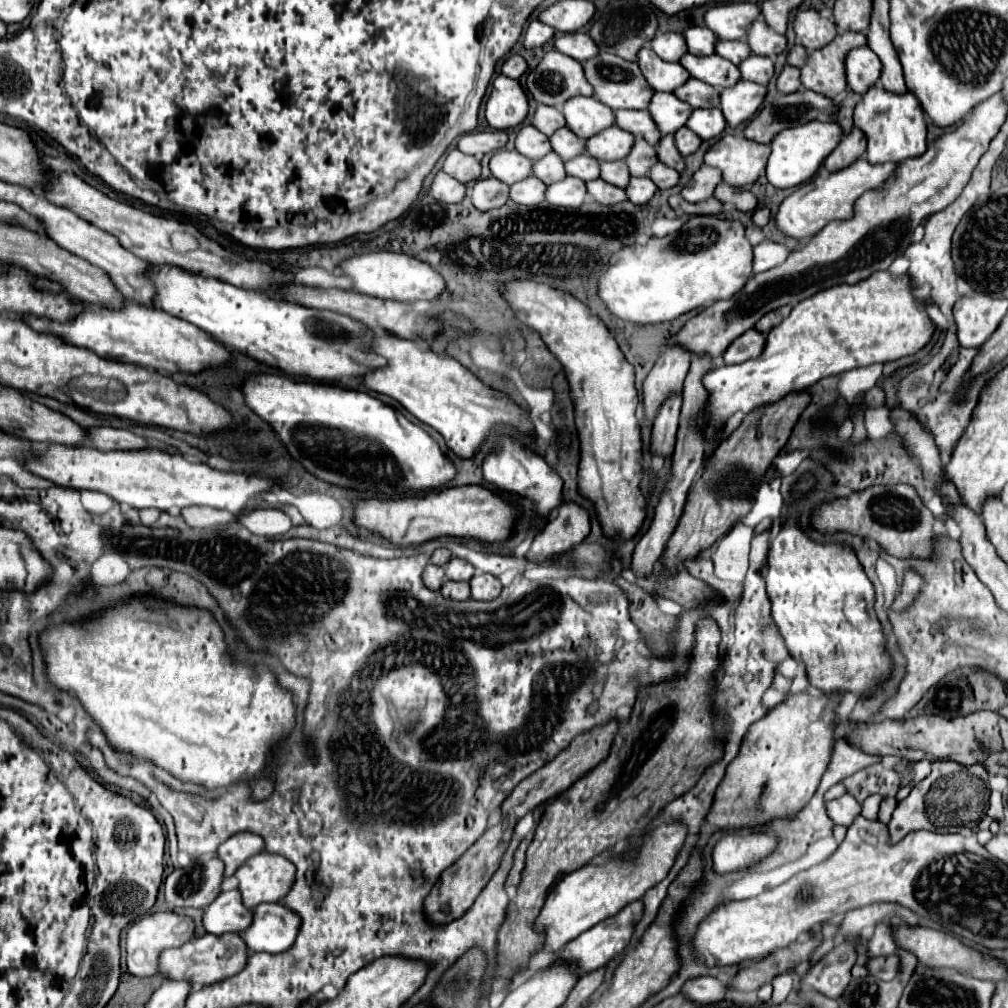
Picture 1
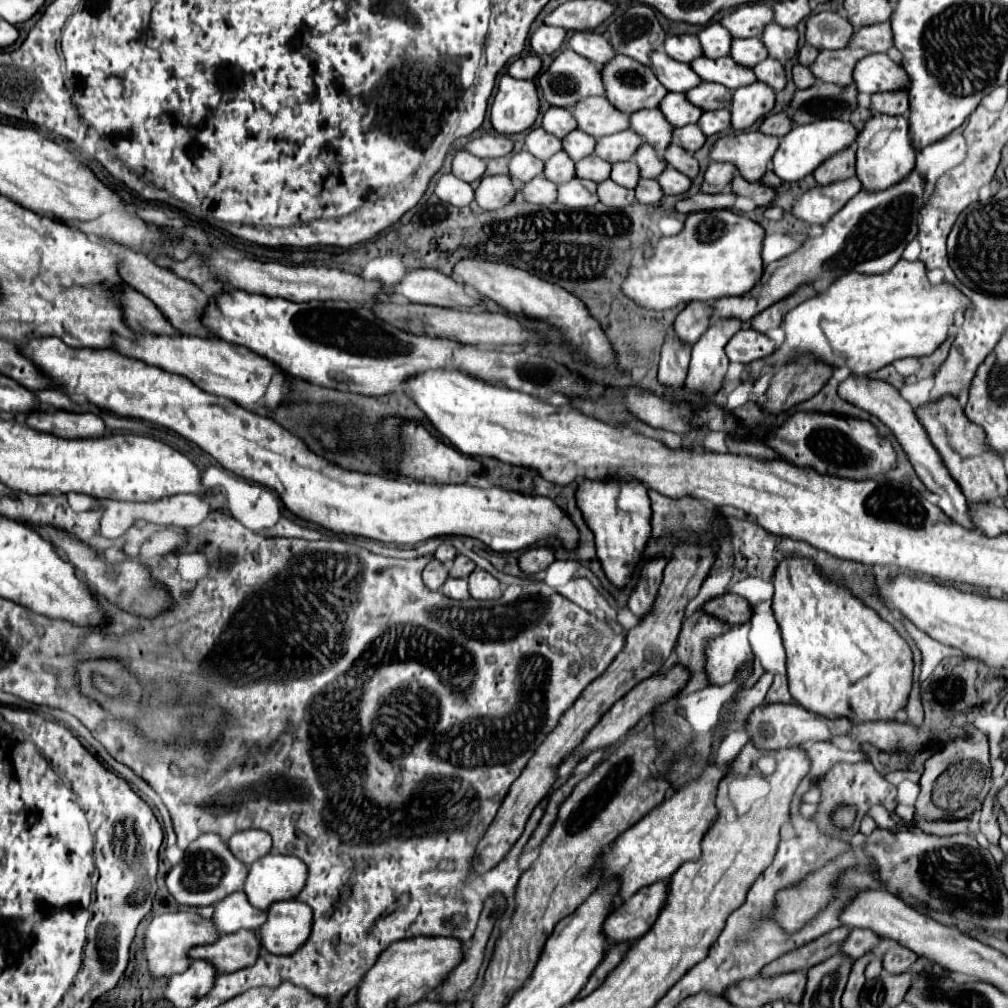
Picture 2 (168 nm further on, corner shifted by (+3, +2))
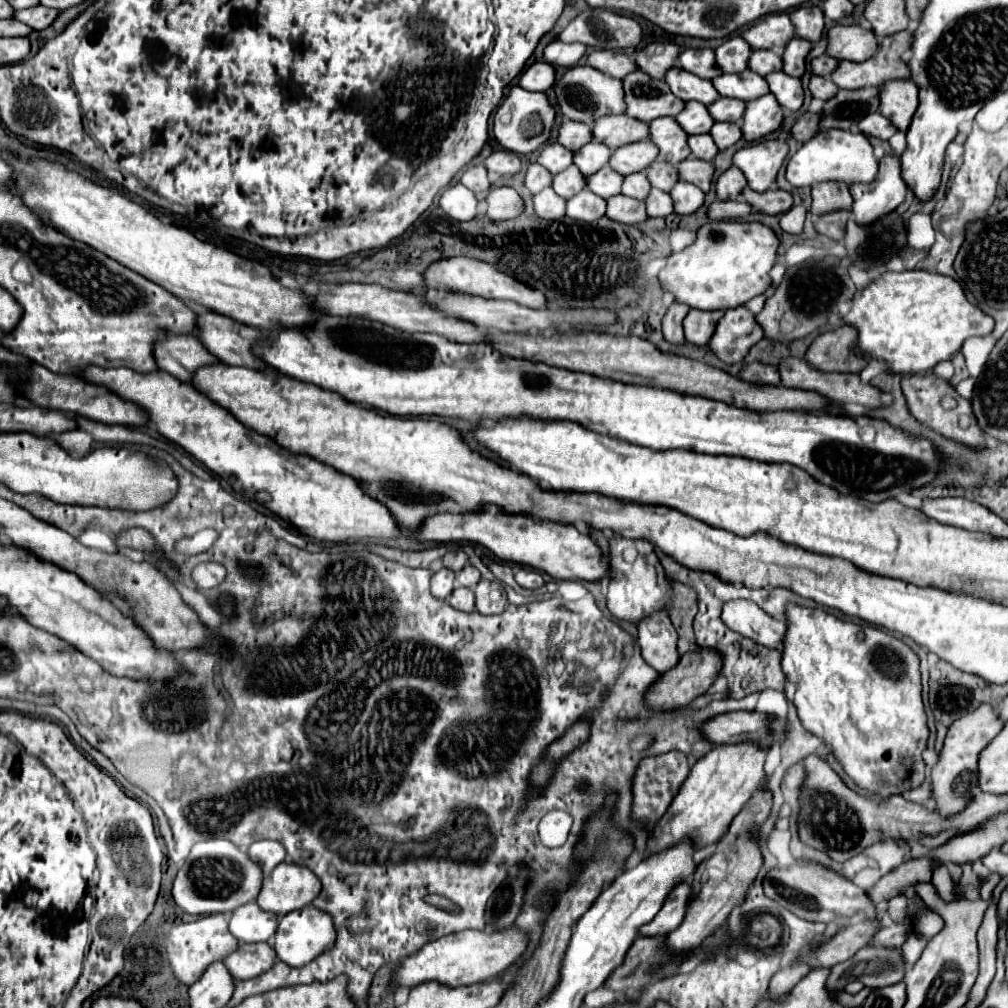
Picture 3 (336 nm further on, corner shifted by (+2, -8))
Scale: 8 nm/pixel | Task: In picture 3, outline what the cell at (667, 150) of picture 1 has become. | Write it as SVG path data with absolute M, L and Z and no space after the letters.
M690 157L688 161L682 161L680 167L680 179L694 183L696 187L700 187L704 193L710 191L710 183L714 177L714 165L708 161L700 161L696 157Z

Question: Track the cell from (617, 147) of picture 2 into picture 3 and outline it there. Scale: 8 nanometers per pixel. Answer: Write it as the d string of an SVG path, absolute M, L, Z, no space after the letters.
M646 139L646 141L638 141L616 149L610 157L610 167L622 175L638 173L638 171L644 171L656 157L658 157L656 145L650 139Z

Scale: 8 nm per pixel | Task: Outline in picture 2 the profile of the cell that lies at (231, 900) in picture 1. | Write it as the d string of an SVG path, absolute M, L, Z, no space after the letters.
M235 891L215 903L213 923L219 933L237 933L239 929L255 931L259 925L263 925L265 919L267 913L249 905L243 891Z

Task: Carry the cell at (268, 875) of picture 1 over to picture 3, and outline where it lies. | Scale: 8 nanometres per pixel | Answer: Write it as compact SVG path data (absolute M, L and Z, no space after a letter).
M280 863L262 883L258 905L264 911L286 915L290 911L310 905L322 889L320 879L308 867L294 863Z

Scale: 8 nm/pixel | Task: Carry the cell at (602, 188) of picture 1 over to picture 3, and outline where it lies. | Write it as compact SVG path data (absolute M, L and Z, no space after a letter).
M616 195L608 199L608 211L606 217L612 221L620 221L626 225L636 225L648 219L646 215L646 203L644 201L636 201L632 197L626 195Z

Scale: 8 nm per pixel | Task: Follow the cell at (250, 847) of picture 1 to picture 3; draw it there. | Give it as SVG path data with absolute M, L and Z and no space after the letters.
M256 841L250 845L248 855L252 857L252 861L260 863L264 875L268 875L276 865L286 859L286 849L278 841Z

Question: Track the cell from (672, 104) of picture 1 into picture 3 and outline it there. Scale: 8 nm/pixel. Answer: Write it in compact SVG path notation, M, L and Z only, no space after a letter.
M686 103L684 111L680 115L676 115L676 121L680 123L680 127L688 133L688 135L698 135L698 133L710 133L714 119L708 113L706 105L702 103Z

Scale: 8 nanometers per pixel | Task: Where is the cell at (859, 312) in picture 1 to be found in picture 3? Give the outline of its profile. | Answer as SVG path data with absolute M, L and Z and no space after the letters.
M902 271L902 273L884 273L876 281L872 281L860 297L852 299L852 309L844 315L844 323L854 325L858 329L858 351L868 357L884 359L892 373L926 373L934 369L936 363L950 359L956 351L960 351L962 343L968 337L984 337L992 333L994 319L972 305L960 283L952 277L928 273L928 271Z

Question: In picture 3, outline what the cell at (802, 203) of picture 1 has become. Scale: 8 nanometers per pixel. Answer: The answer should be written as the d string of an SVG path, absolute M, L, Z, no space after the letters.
M832 211L832 213L826 213L824 217L818 217L814 225L816 225L818 233L822 233L834 241L842 241L848 219L850 219L850 211Z

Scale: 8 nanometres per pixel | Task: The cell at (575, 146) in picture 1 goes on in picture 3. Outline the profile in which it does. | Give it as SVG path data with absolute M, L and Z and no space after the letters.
M592 141L592 143L584 145L580 151L574 153L574 163L578 165L578 169L584 175L592 175L592 173L600 171L608 163L610 155L612 155L612 151L604 143Z

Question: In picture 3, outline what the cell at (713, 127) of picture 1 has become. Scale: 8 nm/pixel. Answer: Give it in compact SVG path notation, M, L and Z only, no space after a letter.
M714 123L710 135L714 137L718 149L724 151L724 149L732 147L742 137L742 131L740 131L738 123Z

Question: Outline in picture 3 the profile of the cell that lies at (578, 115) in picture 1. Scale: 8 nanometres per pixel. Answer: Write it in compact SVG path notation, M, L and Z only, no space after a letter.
M608 115L600 117L592 125L594 141L608 145L612 151L628 143L644 141L650 137L650 125L628 115Z

